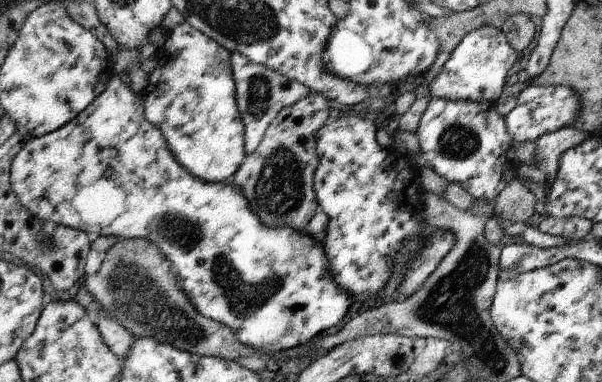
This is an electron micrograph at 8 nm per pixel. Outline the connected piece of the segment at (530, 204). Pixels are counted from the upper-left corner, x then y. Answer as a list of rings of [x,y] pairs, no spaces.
[[[513,179],[495,197],[494,214],[501,213],[505,220],[513,221],[513,223],[526,223],[529,217],[535,213],[536,203],[535,195],[527,189],[525,184],[523,185],[519,179]]]

